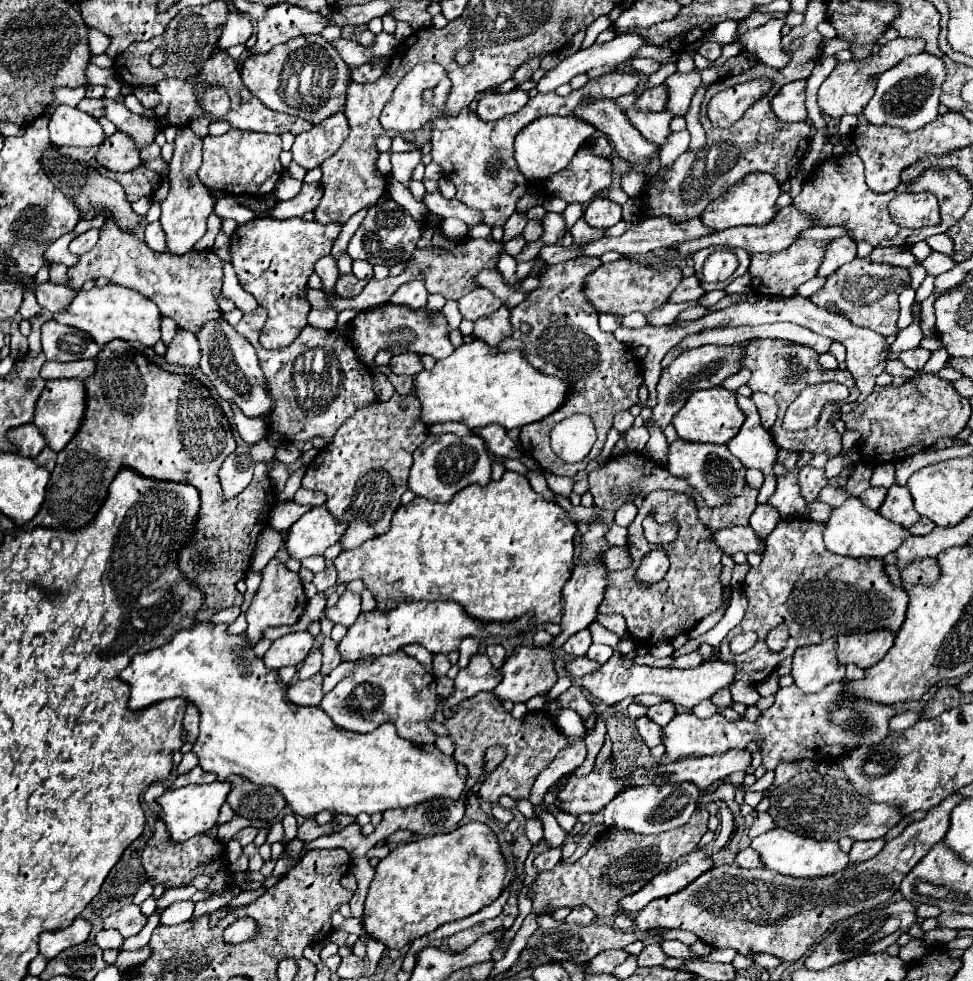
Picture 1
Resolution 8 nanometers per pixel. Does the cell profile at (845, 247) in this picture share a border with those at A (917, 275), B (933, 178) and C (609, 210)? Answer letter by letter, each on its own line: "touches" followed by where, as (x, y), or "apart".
A: apart
B: touches (852, 239)
C: apart

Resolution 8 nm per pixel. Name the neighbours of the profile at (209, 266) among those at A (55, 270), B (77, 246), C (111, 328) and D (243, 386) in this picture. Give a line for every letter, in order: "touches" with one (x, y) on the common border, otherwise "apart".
A: touches (66, 276)
B: touches (93, 246)
C: touches (140, 294)
D: touches (208, 320)

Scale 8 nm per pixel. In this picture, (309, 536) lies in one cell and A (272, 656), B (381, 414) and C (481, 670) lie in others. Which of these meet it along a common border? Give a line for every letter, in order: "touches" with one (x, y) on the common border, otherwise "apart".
A: apart
B: touches (337, 521)
C: apart

